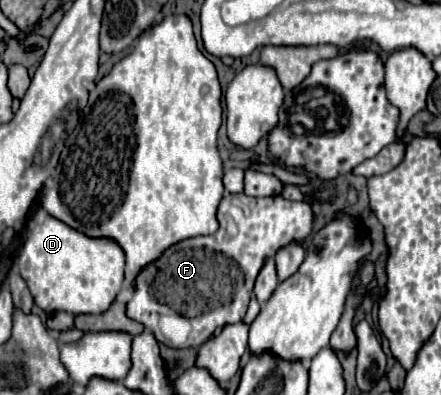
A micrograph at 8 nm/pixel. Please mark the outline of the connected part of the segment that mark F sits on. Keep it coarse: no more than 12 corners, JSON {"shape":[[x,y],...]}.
{"shape":[[226,193],[220,229],[164,251],[128,315],[192,321],[188,347],[244,319],[256,275],[314,213]]}

